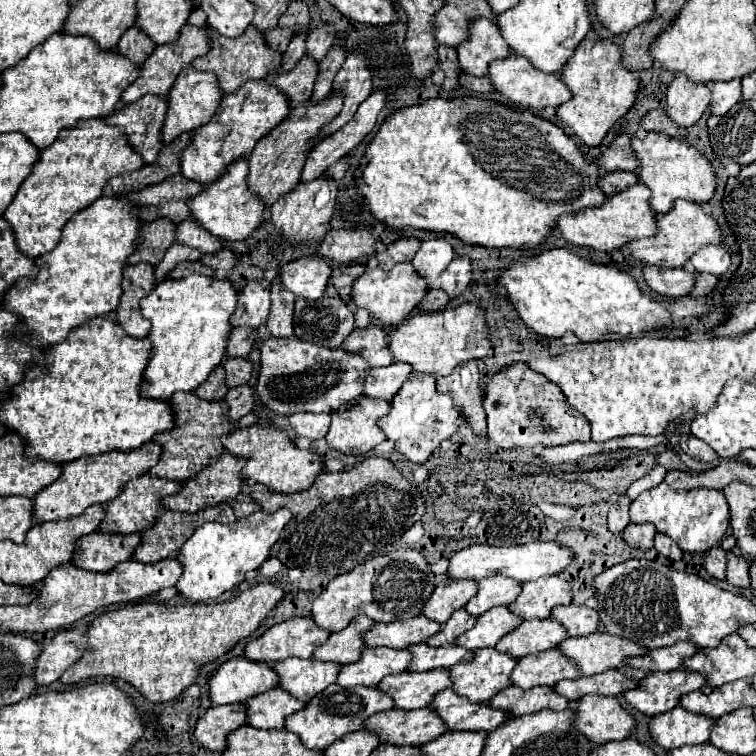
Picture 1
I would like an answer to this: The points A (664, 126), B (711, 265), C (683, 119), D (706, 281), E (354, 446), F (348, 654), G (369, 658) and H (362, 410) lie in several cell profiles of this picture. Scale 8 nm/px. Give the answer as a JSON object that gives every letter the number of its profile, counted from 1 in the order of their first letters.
{"A":1,"B":2,"C":3,"D":4,"E":5,"F":6,"G":7,"H":5}

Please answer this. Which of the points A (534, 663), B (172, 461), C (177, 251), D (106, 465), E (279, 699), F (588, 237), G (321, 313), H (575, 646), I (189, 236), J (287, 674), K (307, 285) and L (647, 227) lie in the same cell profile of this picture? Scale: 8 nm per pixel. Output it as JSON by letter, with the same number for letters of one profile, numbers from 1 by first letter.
{"A":1,"B":2,"C":3,"D":4,"E":5,"F":6,"G":7,"H":8,"I":9,"J":10,"K":11,"L":6}

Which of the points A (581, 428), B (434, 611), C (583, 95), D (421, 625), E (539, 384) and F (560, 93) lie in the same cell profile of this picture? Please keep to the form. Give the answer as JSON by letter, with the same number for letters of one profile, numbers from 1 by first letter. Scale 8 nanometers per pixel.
{"A":1,"B":2,"C":3,"D":4,"E":1,"F":5}

